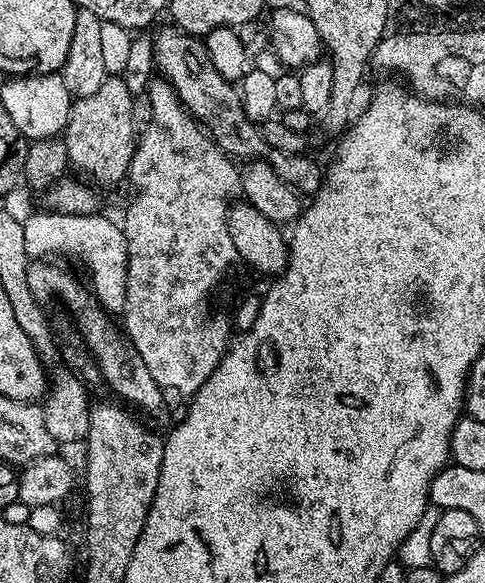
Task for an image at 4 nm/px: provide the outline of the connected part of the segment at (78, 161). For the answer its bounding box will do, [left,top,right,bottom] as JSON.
[64,77,136,184]

